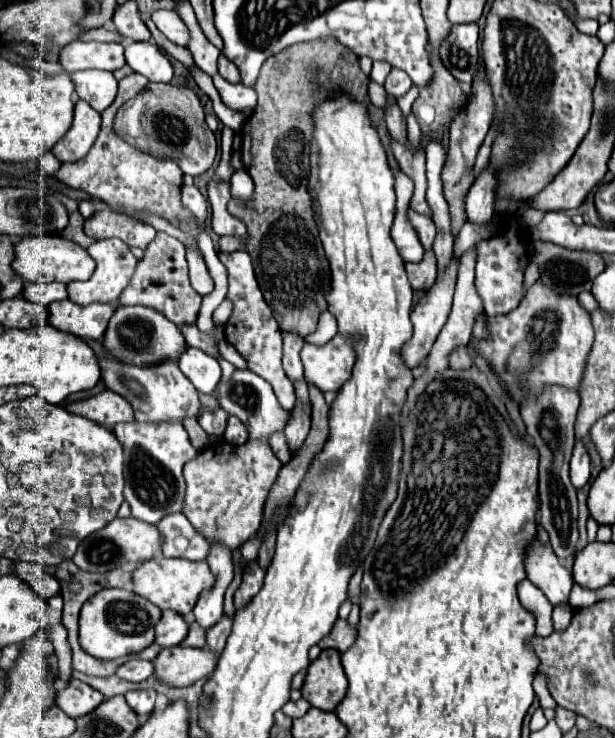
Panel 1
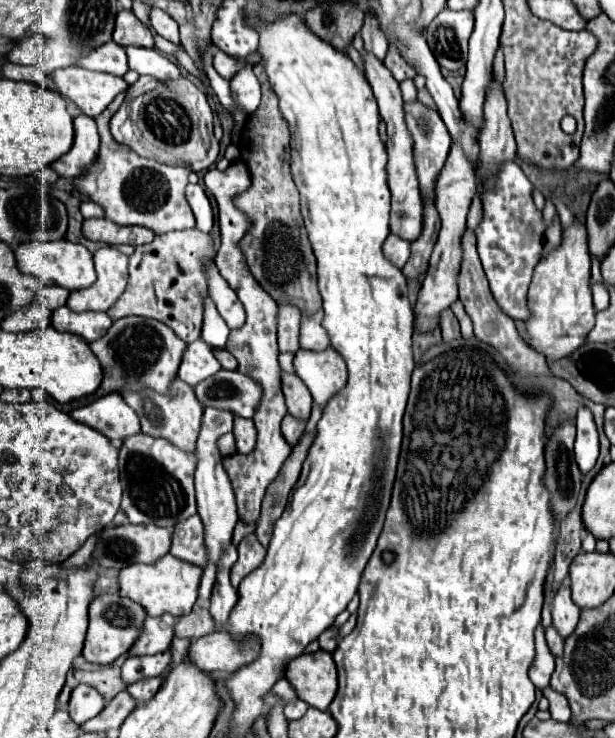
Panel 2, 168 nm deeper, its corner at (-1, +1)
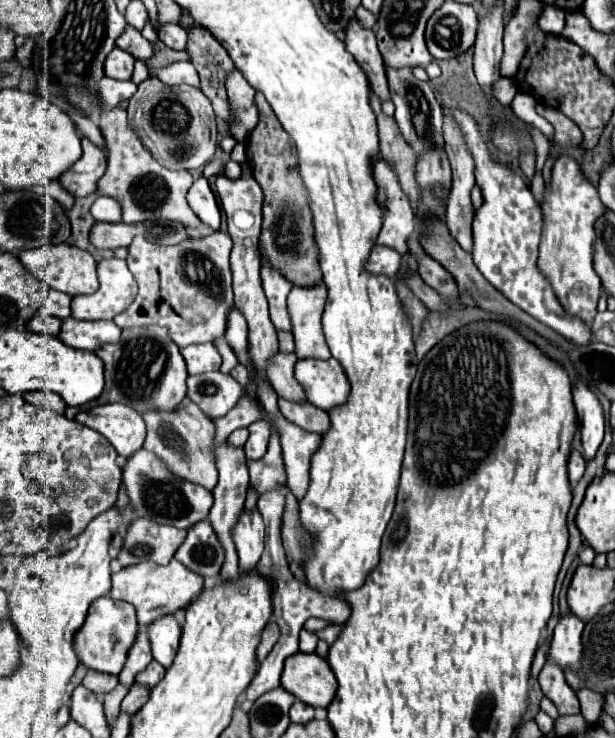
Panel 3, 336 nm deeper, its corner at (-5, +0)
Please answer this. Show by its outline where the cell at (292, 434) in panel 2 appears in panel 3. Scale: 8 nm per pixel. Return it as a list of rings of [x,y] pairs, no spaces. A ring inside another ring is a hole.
[[[278,398],[278,408],[282,412],[282,416],[296,424],[298,428],[302,430],[308,430],[308,432],[326,432],[328,430],[328,414],[320,408],[316,408],[314,404],[306,402],[306,404],[290,404],[288,400],[282,400]]]

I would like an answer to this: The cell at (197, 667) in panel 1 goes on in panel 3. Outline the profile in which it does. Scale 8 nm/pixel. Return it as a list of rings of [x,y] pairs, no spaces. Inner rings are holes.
[[[268,622],[266,628],[260,634],[260,644],[256,648],[256,660],[258,662],[262,662],[270,654],[272,646],[276,644],[276,640],[278,640],[278,626],[274,622]]]

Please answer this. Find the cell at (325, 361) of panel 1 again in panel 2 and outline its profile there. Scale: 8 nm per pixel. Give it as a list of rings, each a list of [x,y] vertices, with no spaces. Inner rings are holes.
[[[332,347],[320,353],[300,349],[294,357],[294,373],[306,383],[316,405],[324,405],[348,379],[346,363]]]

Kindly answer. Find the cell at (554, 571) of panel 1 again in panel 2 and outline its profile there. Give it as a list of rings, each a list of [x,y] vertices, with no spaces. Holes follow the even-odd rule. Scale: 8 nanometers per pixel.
[[[568,587],[558,589],[556,597],[554,597],[554,609],[552,609],[552,625],[554,629],[560,633],[560,637],[568,637],[580,619],[580,607],[574,605],[574,601],[570,599],[570,591]]]

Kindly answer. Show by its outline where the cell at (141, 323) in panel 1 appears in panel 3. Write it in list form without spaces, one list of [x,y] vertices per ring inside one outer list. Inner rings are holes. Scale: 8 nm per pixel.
[[[132,326],[122,330],[118,342],[98,346],[96,356],[104,360],[106,388],[98,398],[98,404],[122,402],[136,412],[146,412],[150,406],[162,410],[174,410],[186,396],[186,364],[180,348],[168,336],[166,328],[160,326]]]

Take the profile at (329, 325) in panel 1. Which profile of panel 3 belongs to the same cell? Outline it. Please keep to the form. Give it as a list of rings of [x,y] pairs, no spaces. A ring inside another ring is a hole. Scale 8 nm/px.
[[[326,286],[318,288],[292,288],[288,296],[290,318],[292,318],[292,334],[296,342],[298,358],[330,358],[330,350],[326,346],[322,334],[322,312],[326,302]]]

